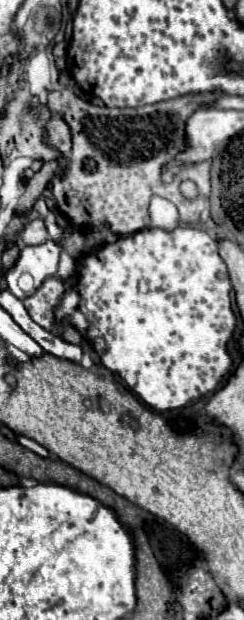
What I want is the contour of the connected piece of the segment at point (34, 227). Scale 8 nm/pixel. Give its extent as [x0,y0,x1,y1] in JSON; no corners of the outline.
[20,219,48,245]

